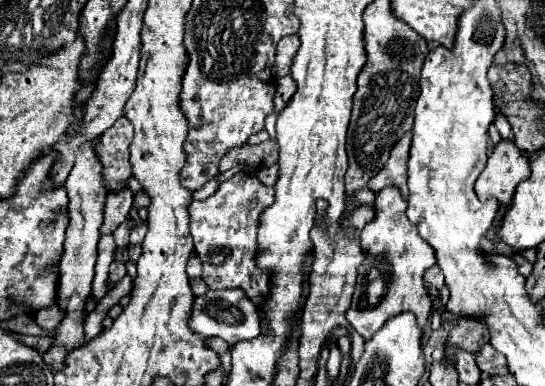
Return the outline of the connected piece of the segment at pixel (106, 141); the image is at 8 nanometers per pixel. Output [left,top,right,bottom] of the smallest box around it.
[95,116,133,194]

